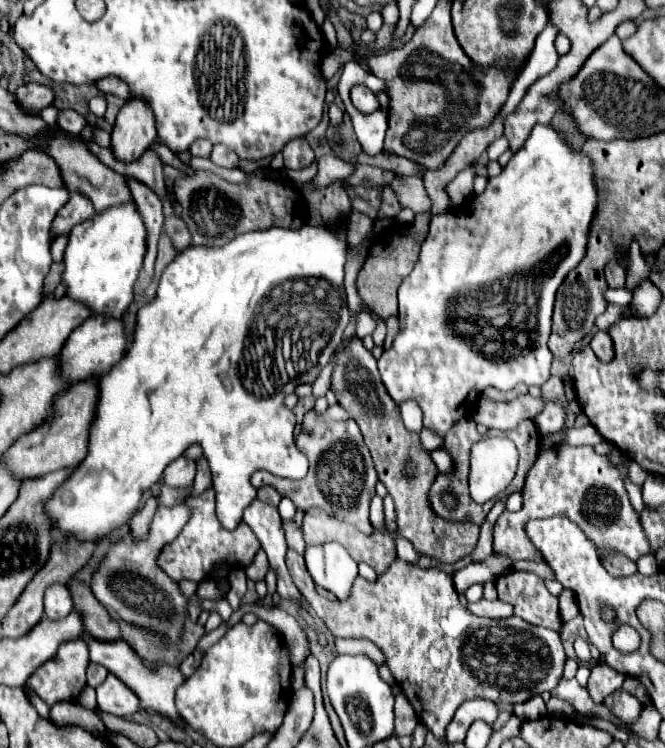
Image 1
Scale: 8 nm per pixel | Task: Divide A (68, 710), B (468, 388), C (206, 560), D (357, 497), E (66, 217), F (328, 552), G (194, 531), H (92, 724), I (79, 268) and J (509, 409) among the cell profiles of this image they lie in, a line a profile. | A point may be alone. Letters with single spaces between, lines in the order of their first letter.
A H
B
C G
D
E
F
I
J

